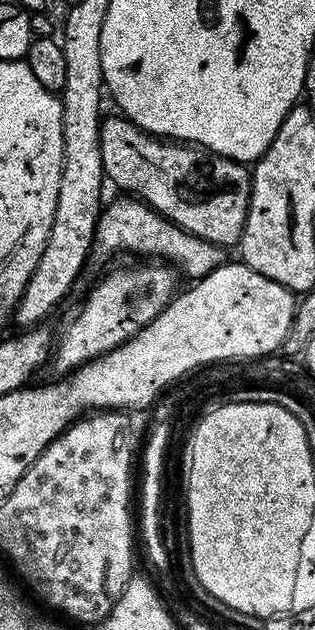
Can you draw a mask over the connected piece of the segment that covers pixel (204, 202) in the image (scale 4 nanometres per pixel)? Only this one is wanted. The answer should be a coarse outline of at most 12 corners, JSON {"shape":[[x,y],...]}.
{"shape":[[100,122],[105,180],[184,231],[237,246],[241,161]]}

